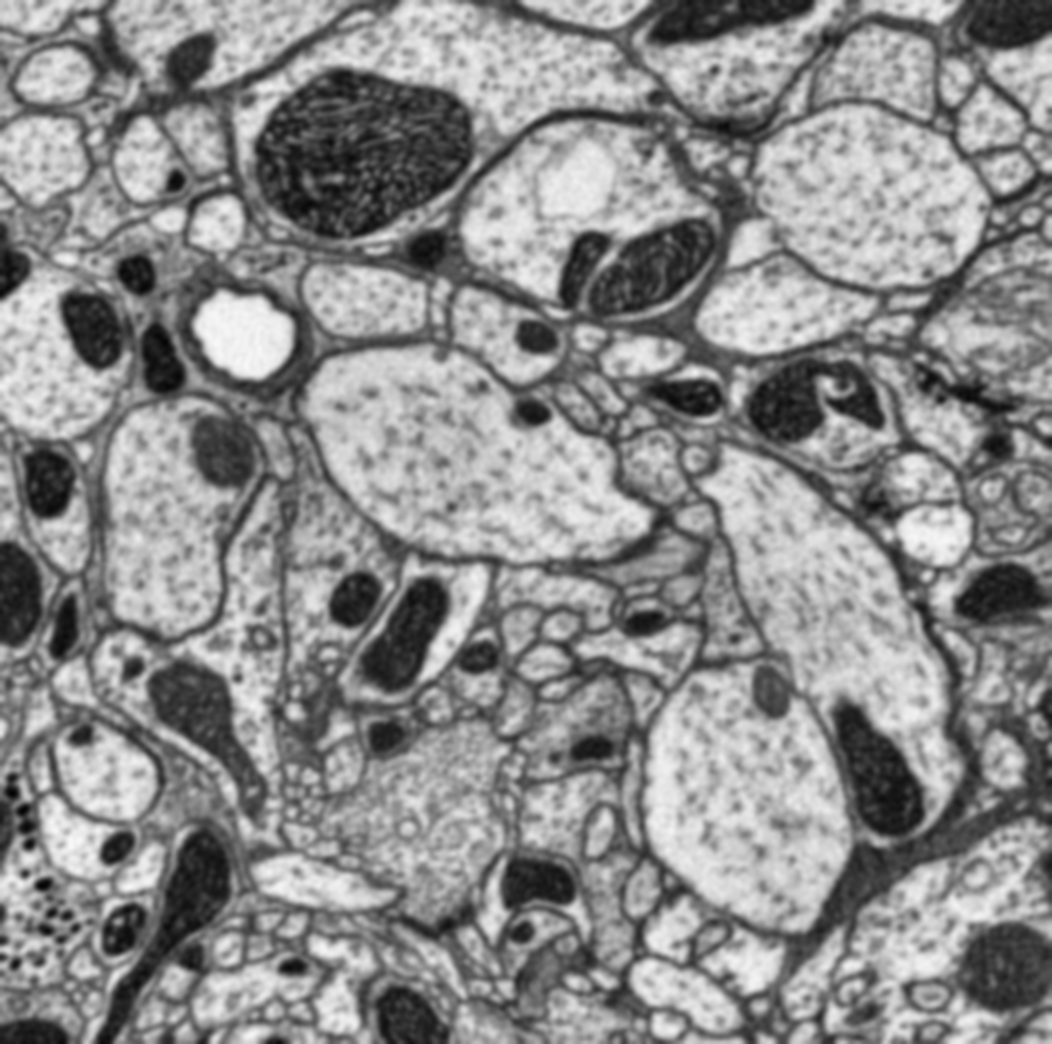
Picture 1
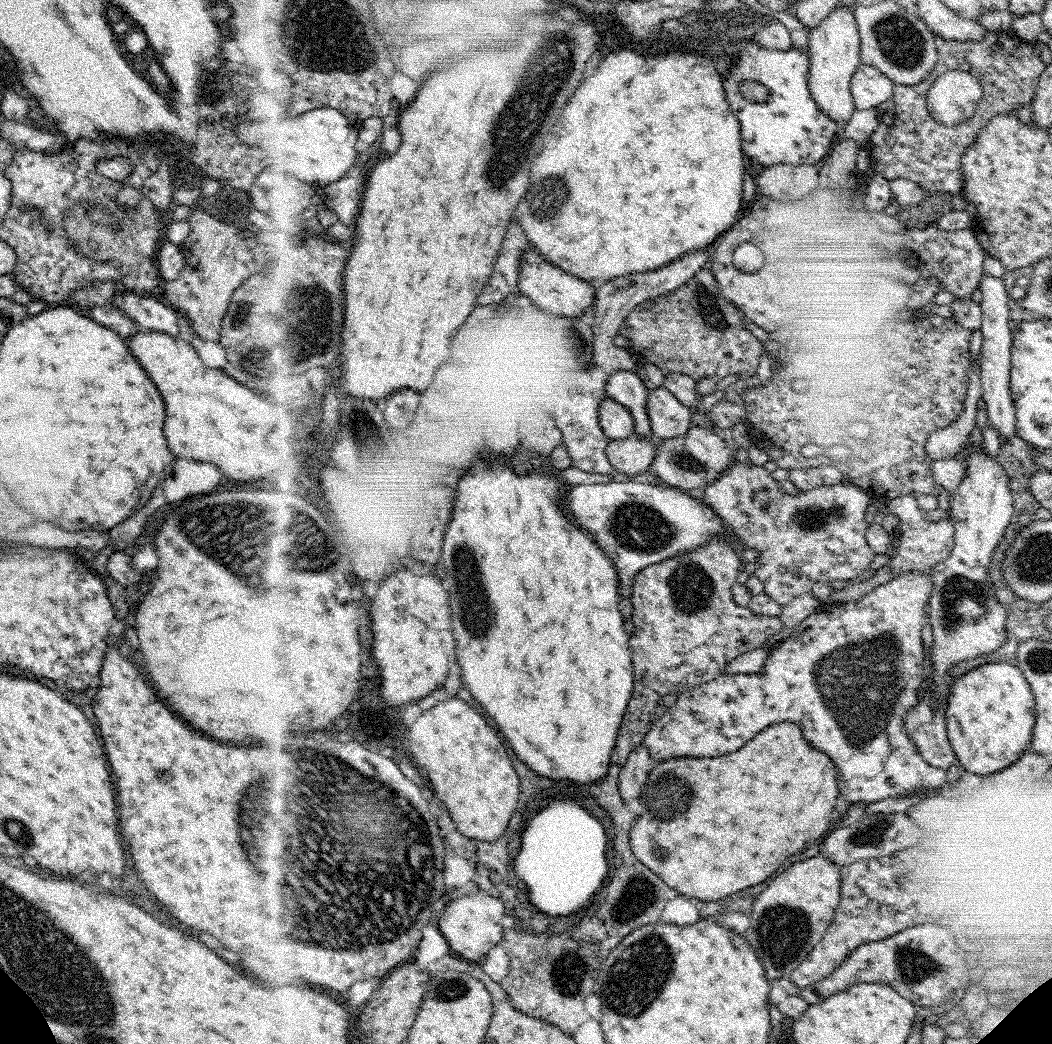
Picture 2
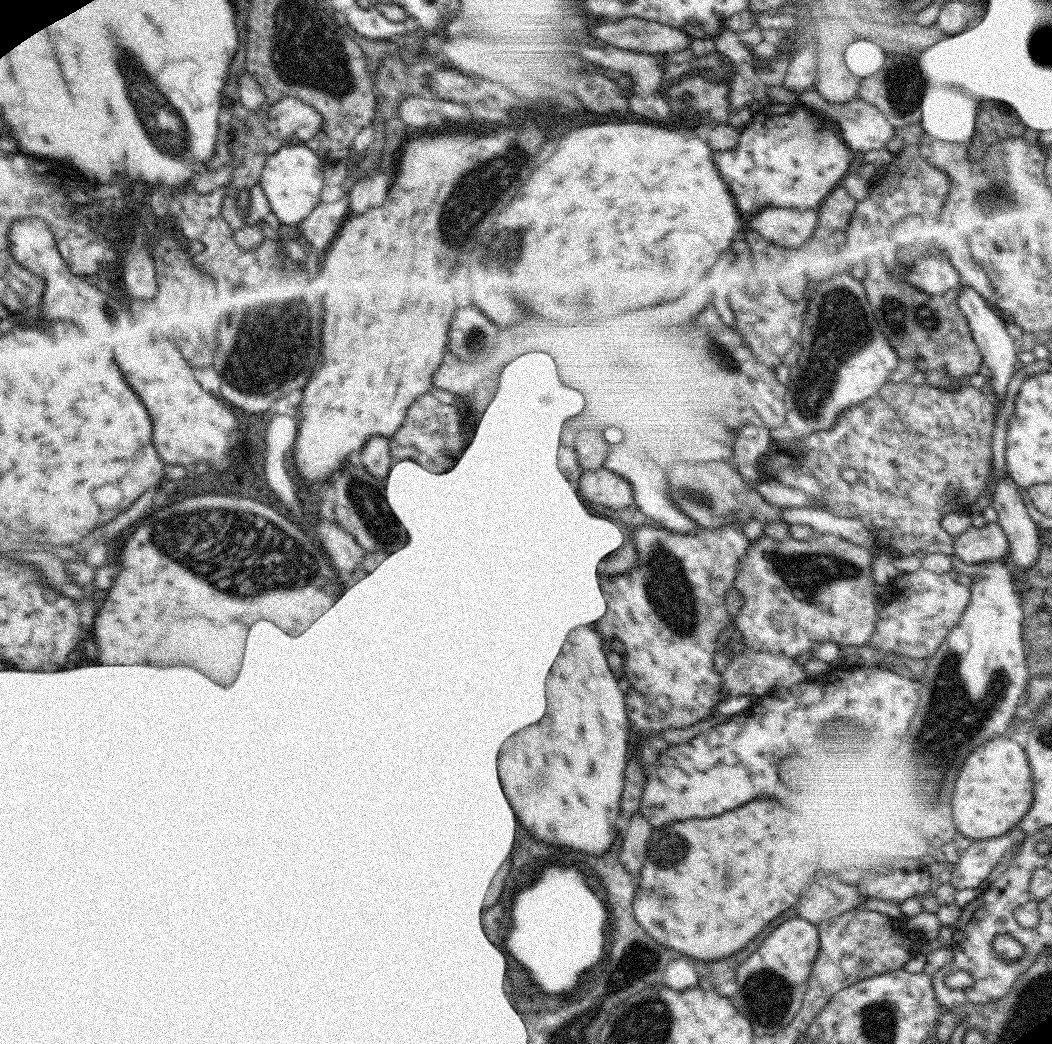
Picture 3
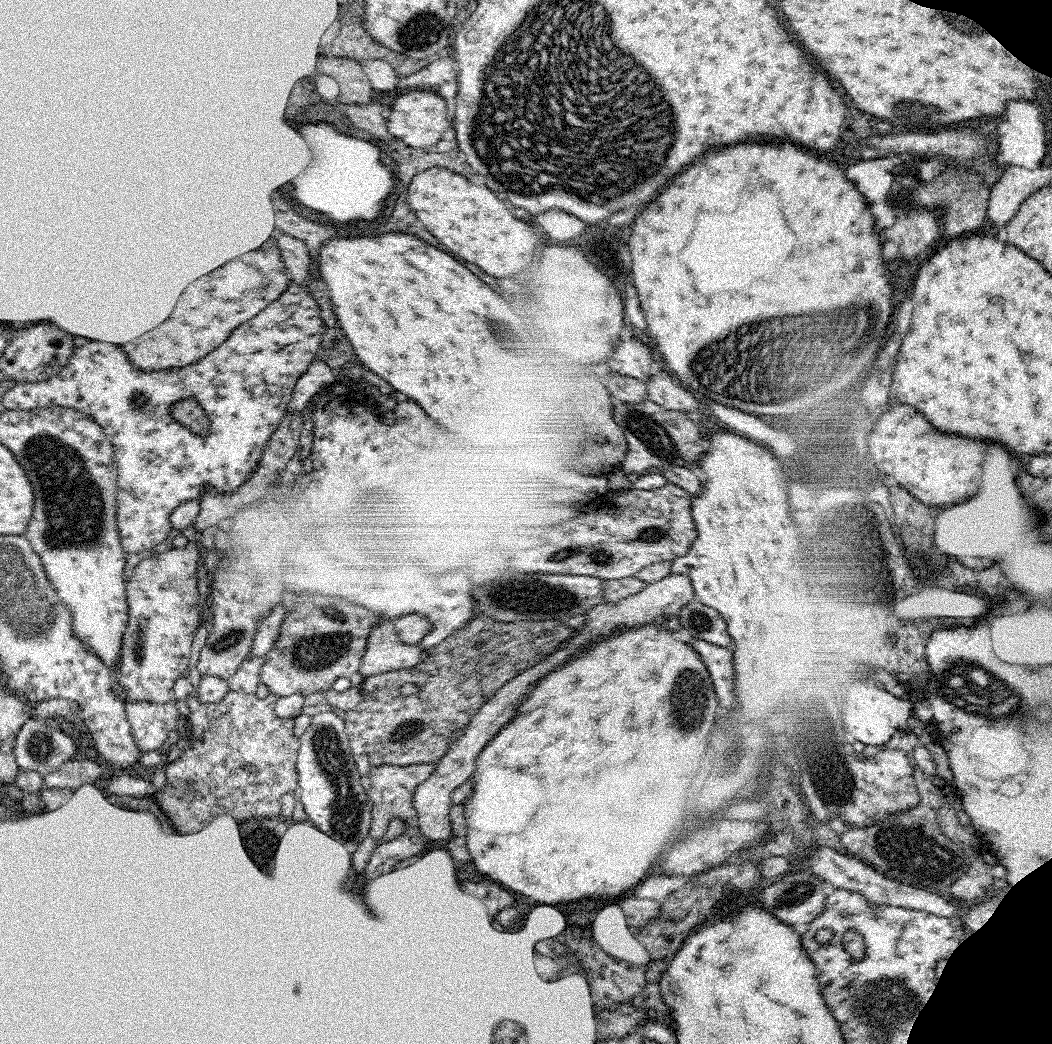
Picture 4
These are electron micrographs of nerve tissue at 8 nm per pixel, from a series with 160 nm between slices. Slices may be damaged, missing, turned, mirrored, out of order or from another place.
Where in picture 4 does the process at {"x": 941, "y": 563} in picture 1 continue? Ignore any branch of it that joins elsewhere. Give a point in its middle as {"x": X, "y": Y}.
{"x": 872, "y": 715}

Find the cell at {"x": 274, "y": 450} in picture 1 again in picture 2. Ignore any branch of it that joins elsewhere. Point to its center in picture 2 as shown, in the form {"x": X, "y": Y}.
{"x": 633, "y": 777}

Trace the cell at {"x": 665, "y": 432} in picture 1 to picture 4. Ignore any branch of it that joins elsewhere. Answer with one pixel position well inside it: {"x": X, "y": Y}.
{"x": 645, "y": 526}

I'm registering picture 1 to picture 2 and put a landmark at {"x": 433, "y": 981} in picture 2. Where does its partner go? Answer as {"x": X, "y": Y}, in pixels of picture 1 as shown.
{"x": 188, "y": 157}

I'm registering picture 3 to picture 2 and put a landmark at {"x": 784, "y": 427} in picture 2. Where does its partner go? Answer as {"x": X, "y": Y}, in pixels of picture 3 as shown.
{"x": 776, "y": 461}

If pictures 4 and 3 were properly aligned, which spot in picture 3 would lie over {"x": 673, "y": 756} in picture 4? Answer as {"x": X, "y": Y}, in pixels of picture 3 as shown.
{"x": 525, "y": 226}

